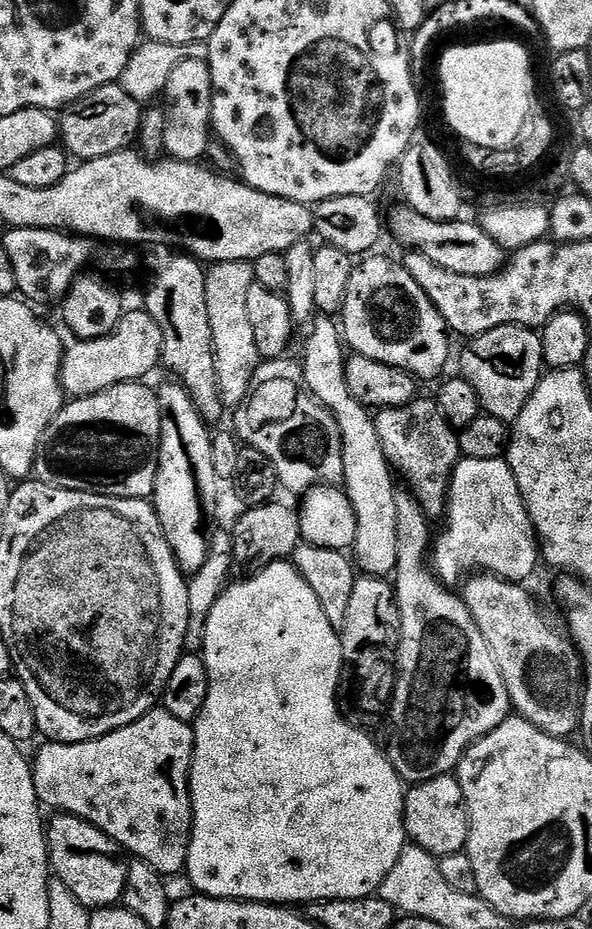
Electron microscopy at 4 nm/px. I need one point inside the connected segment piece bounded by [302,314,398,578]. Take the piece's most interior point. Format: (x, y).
(367, 481)

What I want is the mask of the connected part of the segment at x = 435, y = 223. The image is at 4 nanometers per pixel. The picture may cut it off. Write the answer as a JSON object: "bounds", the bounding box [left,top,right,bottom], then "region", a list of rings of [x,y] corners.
{"bounds":[386,206,506,276],"region":[[[399,206],[392,212],[392,217],[387,217],[386,228],[392,231],[392,236],[400,244],[405,244],[405,249],[420,252],[430,258],[438,266],[446,270],[454,270],[454,274],[467,276],[489,276],[499,272],[506,264],[506,249],[498,246],[490,234],[481,228],[479,223],[472,224],[467,218],[459,220],[431,220],[418,210],[407,206]]]}

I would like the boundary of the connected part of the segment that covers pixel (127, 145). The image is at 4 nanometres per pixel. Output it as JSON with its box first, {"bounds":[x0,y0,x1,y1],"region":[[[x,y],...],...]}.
{"bounds":[58,82,144,161],"region":[[[119,82],[107,84],[90,95],[75,100],[59,113],[58,136],[63,147],[77,161],[106,158],[106,154],[129,151],[137,143],[144,113],[142,105],[130,98],[130,94],[126,94]]]}

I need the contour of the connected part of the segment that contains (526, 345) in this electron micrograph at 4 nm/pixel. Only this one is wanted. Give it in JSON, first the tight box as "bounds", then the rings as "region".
{"bounds":[460,326,546,425],"region":[[[498,326],[481,336],[467,341],[468,349],[460,356],[460,368],[464,379],[478,390],[480,407],[485,413],[511,425],[522,414],[522,406],[534,394],[546,365],[542,354],[540,332],[522,326]]]}

